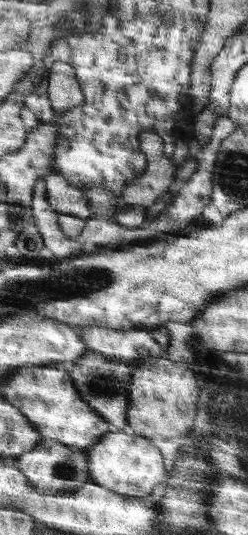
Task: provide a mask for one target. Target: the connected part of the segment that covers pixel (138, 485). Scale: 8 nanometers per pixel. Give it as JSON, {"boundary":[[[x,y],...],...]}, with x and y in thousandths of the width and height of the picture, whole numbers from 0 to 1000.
{"boundary":[[[476,804],[435,811],[391,832],[343,843],[355,847],[371,899],[508,929],[593,929],[633,905],[665,897],[657,893],[665,871],[657,871],[649,845],[577,817]]]}

